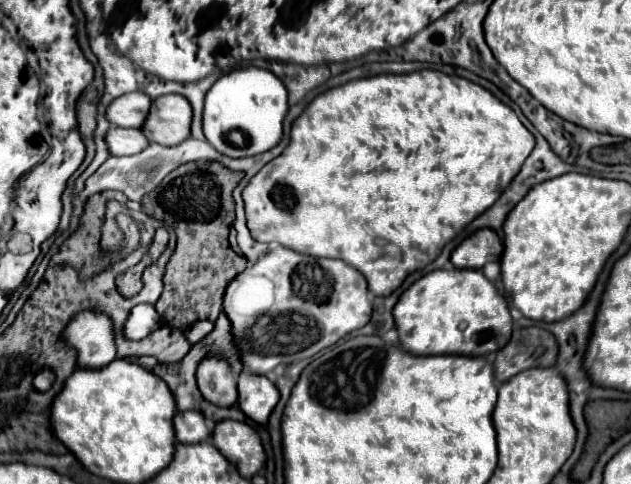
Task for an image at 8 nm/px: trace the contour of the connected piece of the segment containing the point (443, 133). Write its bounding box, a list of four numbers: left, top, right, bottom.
[243,69,535,297]

